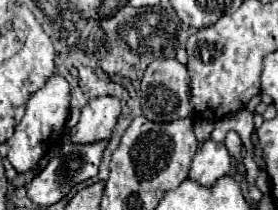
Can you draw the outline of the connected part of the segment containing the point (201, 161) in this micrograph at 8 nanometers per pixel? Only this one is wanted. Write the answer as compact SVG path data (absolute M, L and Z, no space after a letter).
M208 139L204 147L196 151L188 177L208 187L216 179L230 175L230 171L232 171L232 165L230 165L230 155L226 145Z

